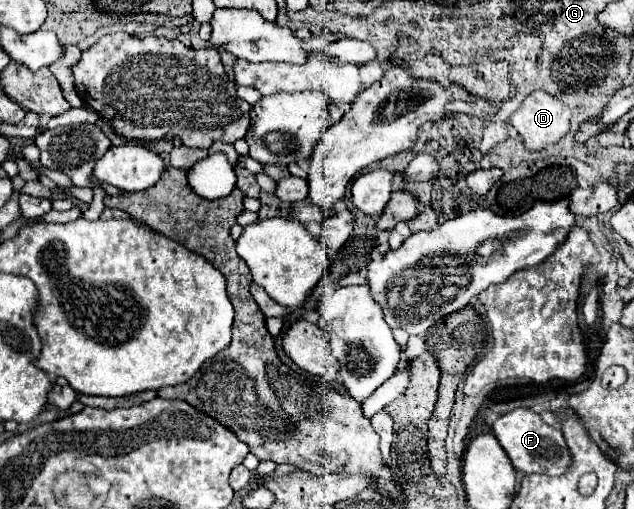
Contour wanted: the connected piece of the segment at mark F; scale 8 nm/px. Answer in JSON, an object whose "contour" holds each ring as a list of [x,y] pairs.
{"contour":[[[516,408],[516,410],[500,416],[492,424],[492,430],[494,430],[496,440],[506,450],[506,454],[512,460],[516,470],[522,470],[526,474],[544,472],[548,476],[558,476],[560,472],[568,470],[570,456],[568,456],[568,446],[564,442],[562,432],[558,428],[552,428],[550,424],[546,424],[530,408]]]}

